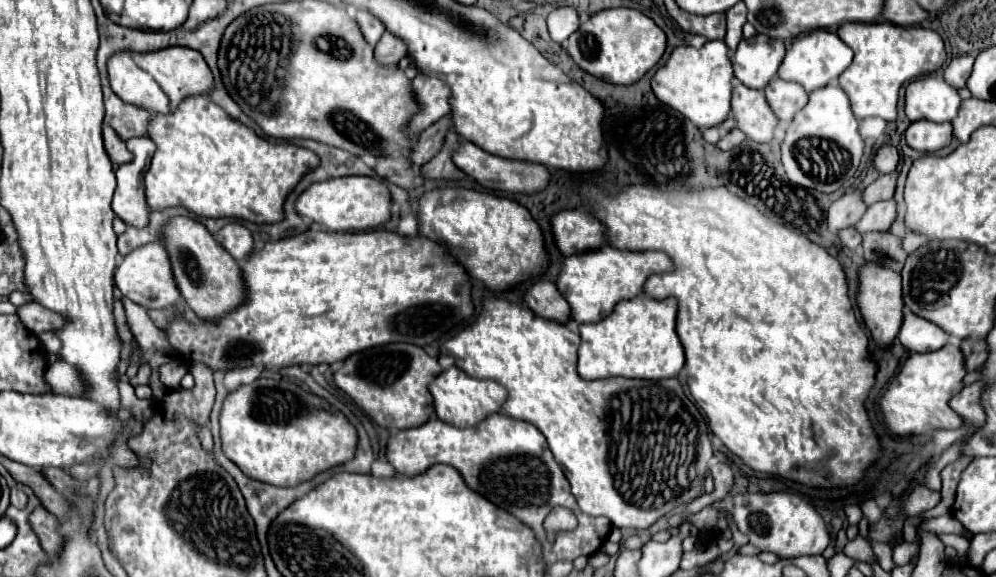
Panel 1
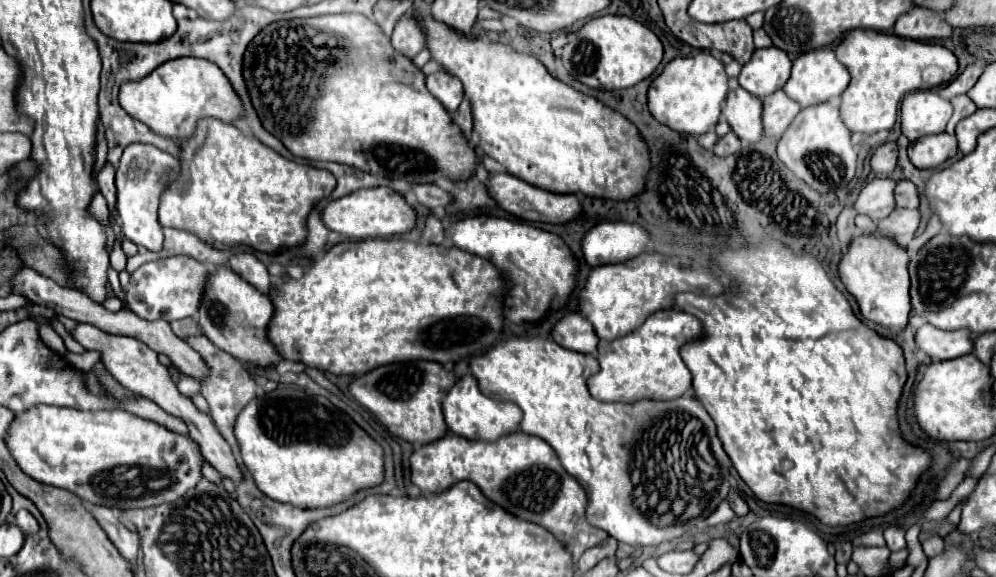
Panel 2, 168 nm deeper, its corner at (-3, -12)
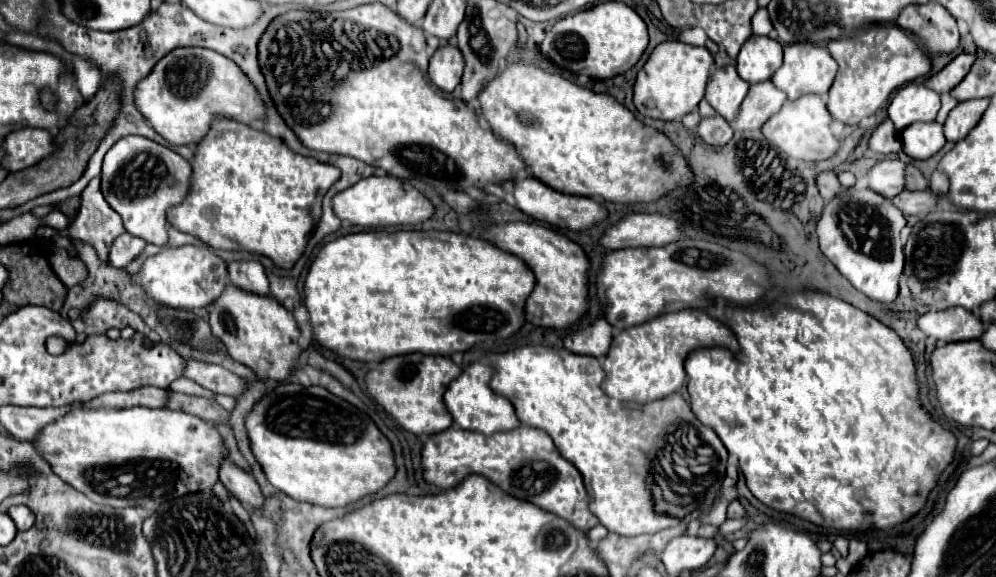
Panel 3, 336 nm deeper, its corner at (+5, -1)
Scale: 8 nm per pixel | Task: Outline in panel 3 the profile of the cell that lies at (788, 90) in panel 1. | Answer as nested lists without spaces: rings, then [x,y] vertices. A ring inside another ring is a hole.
[[[770,80],[752,84],[736,120],[730,122],[730,126],[734,130],[760,130],[766,124],[766,120],[782,108],[784,100],[784,92],[780,92]]]

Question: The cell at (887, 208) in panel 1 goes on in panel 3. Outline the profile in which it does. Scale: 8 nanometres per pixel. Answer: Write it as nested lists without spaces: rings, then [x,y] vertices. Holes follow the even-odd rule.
[[[904,190],[892,198],[892,204],[896,204],[896,208],[900,208],[900,212],[904,216],[910,216],[910,214],[930,212],[934,208],[936,200],[934,200],[934,194],[930,190],[922,190],[922,192]]]

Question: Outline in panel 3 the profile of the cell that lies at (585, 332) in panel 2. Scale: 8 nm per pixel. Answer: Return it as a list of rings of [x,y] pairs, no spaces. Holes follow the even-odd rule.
[[[596,318],[590,326],[576,328],[564,336],[564,348],[574,354],[604,356],[612,340],[612,326],[604,318]]]

